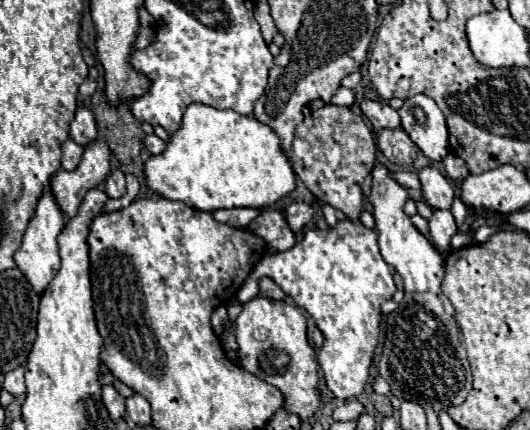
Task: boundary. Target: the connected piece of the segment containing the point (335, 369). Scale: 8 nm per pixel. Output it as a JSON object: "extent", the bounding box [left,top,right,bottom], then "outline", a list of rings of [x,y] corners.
{"extent":[236,220,396,400],"outline":[[[344,220],[330,230],[308,230],[288,252],[266,254],[236,296],[244,304],[258,296],[258,280],[262,276],[272,278],[314,318],[324,334],[318,362],[334,396],[348,400],[356,398],[368,382],[368,368],[380,334],[380,304],[396,292],[392,272],[394,268],[380,256],[376,232],[364,228],[360,222]]]}

